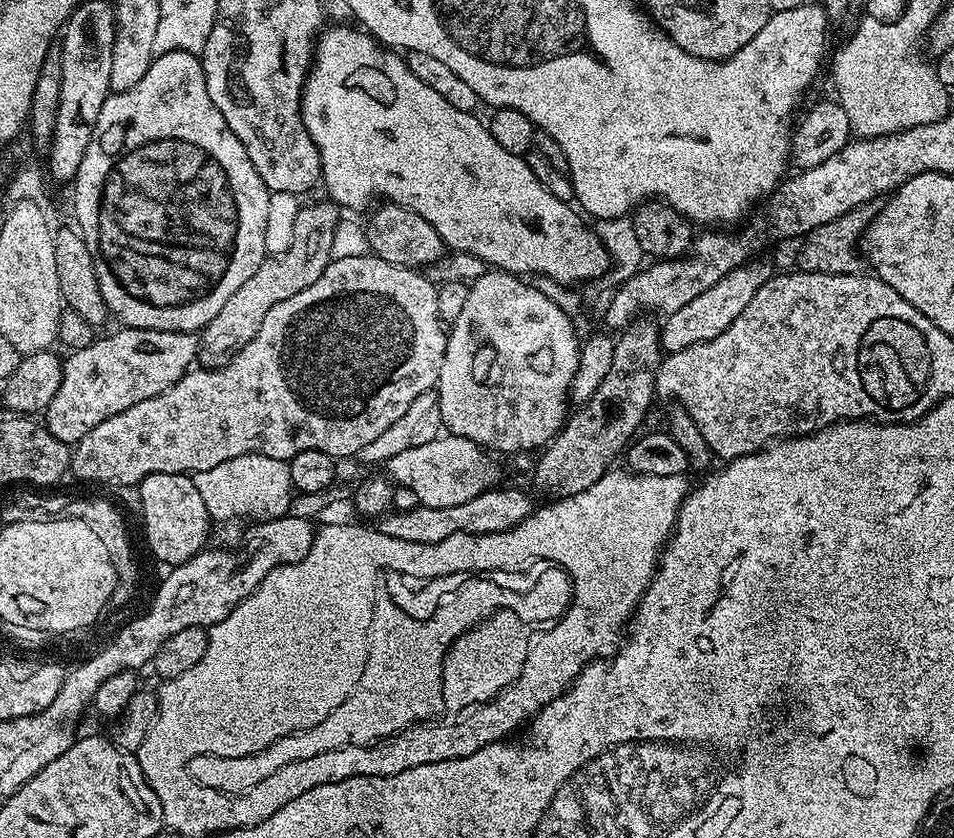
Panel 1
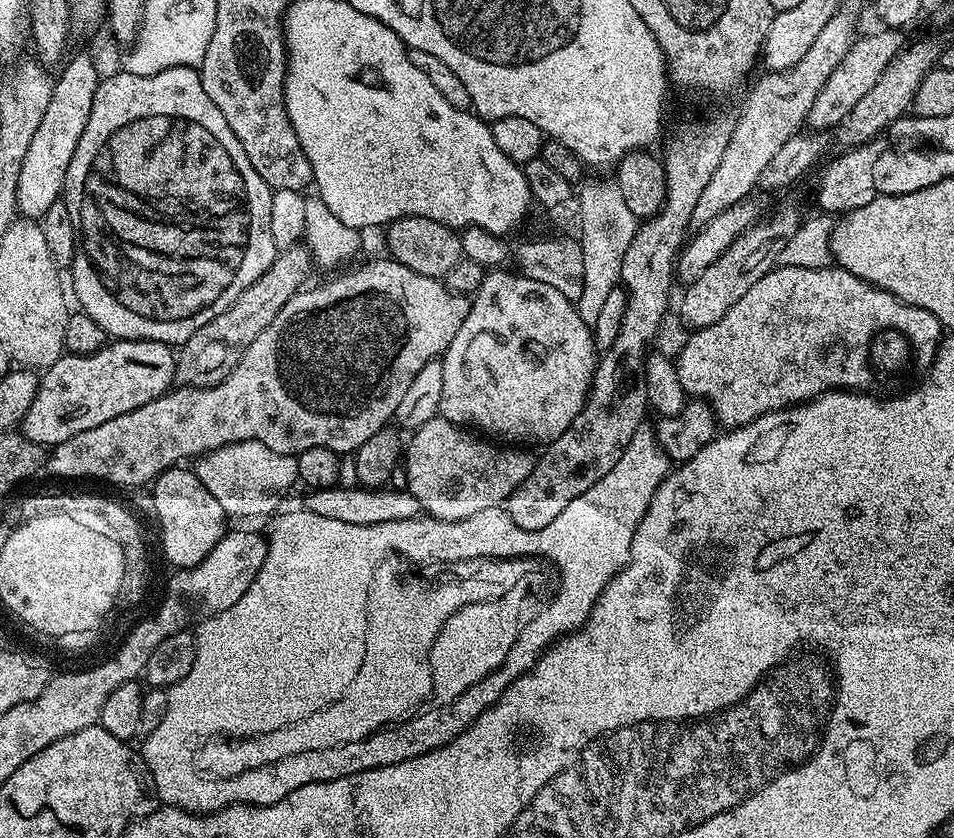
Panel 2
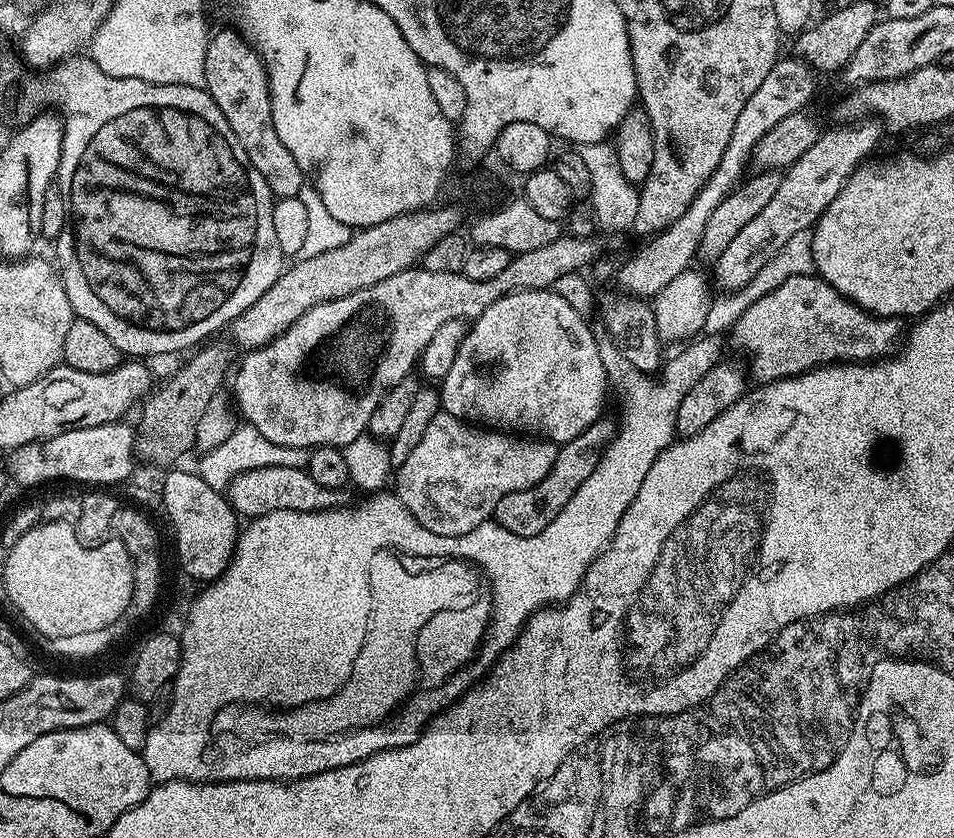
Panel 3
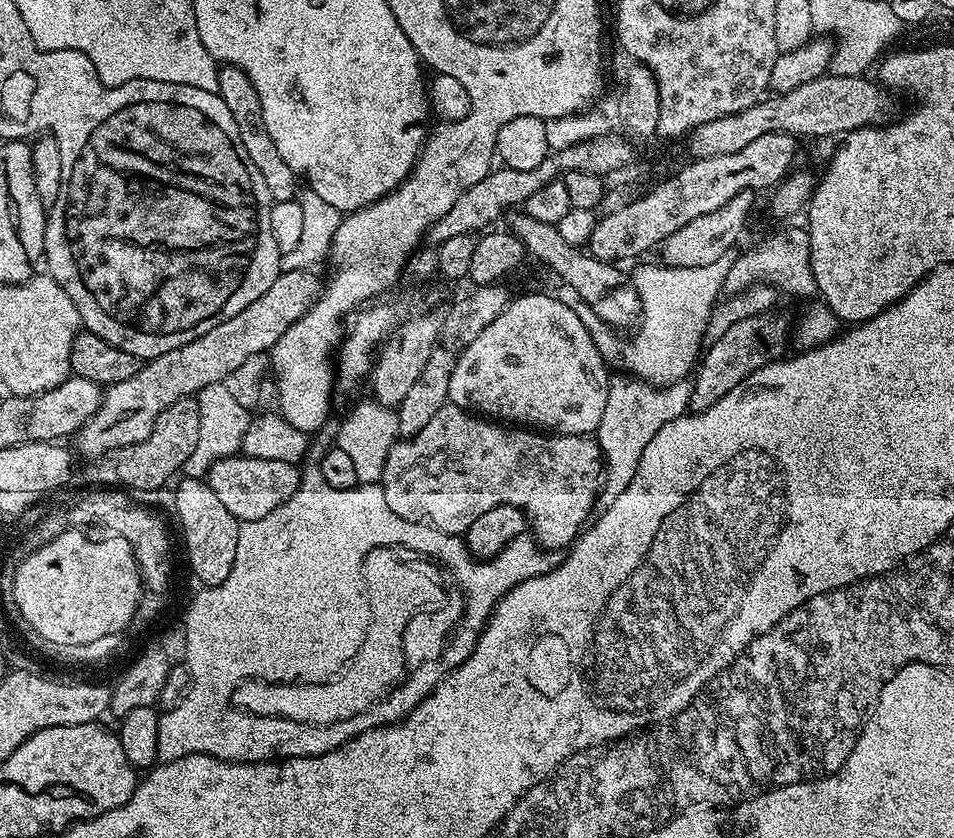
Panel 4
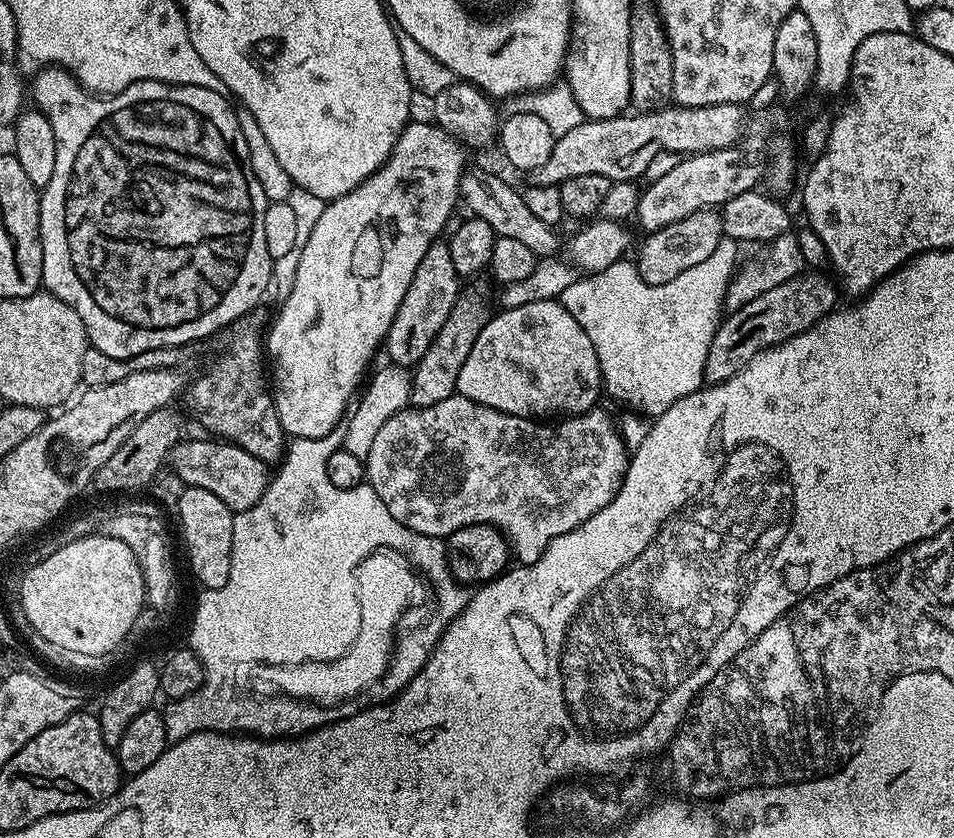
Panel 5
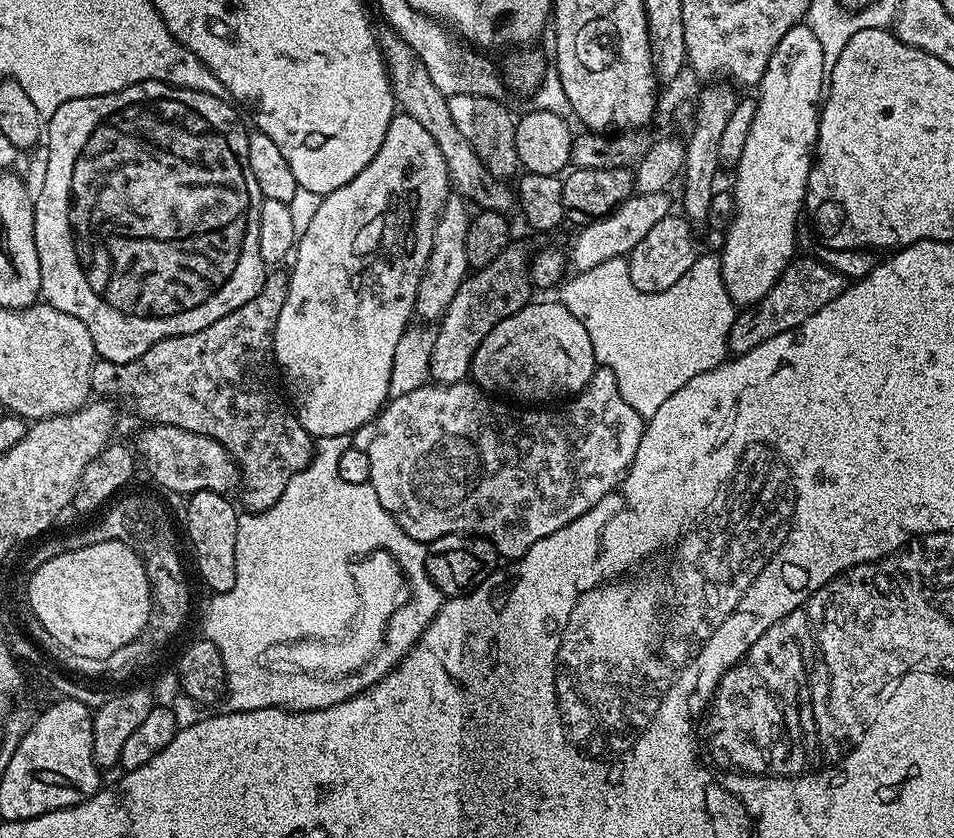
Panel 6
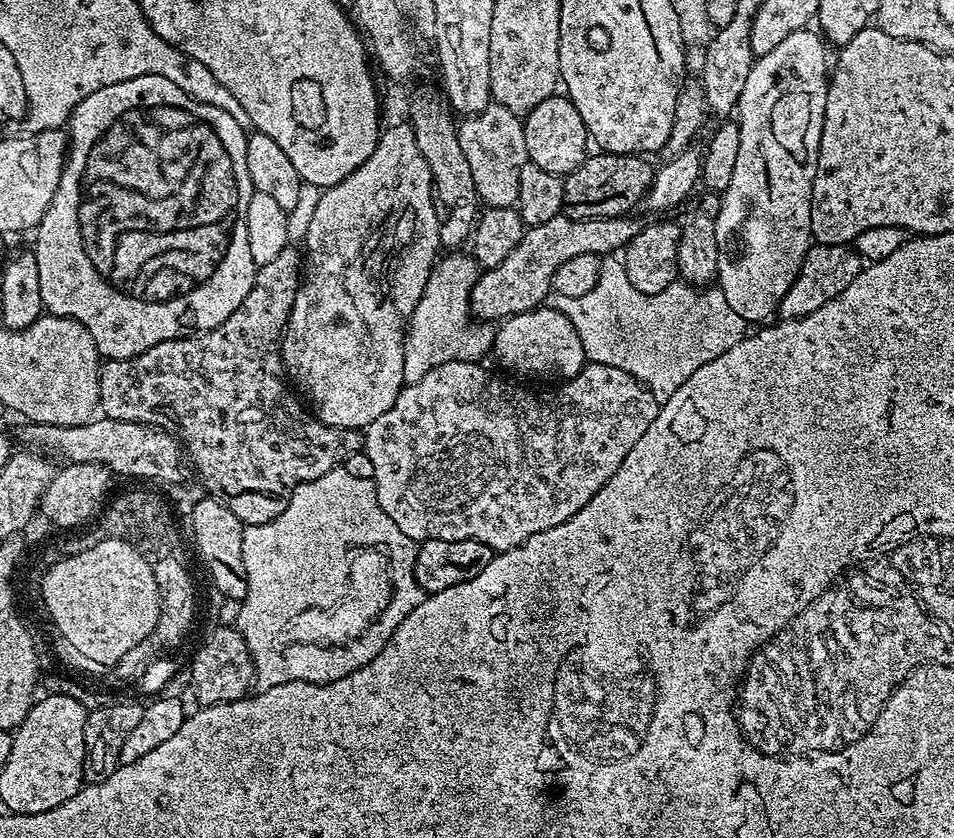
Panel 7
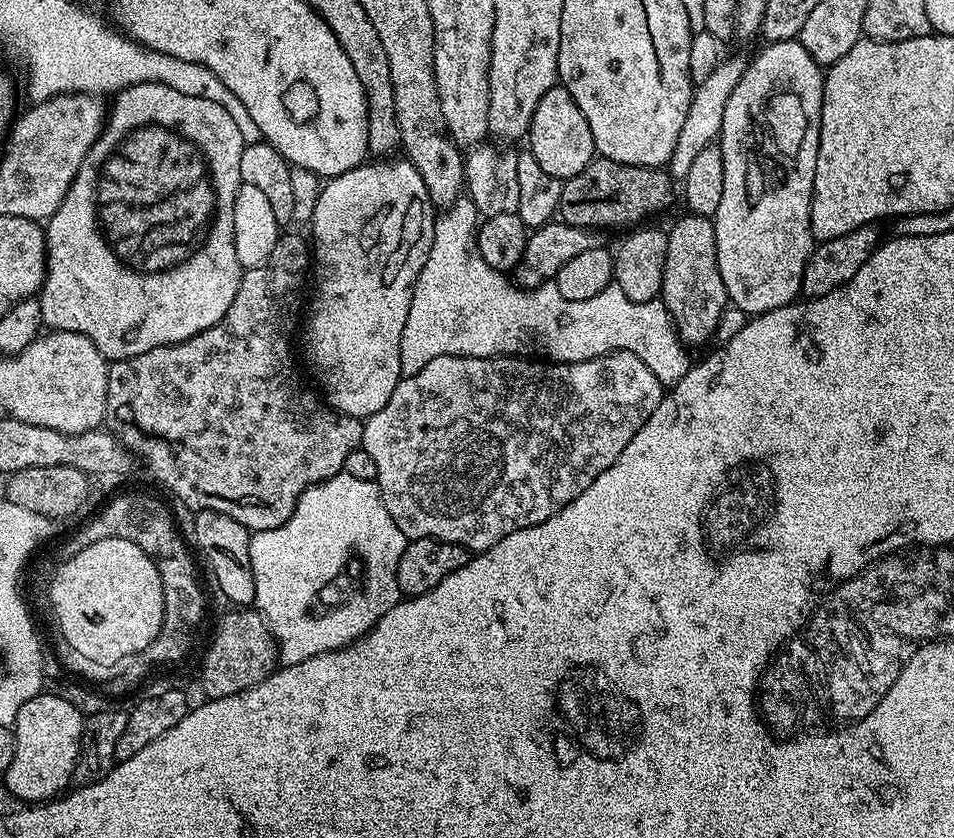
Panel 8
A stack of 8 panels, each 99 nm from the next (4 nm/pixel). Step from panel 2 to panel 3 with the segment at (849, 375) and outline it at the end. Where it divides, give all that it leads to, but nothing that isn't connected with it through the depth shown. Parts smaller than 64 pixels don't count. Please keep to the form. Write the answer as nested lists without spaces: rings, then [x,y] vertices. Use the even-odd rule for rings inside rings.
[[[811,274],[809,276],[794,276],[782,282],[780,286],[766,294],[765,297],[759,298],[754,302],[740,318],[736,324],[730,329],[732,340],[748,355],[748,360],[752,363],[752,372],[750,368],[750,376],[753,381],[761,384],[768,384],[771,380],[784,380],[788,376],[797,376],[803,372],[808,372],[811,368],[819,368],[821,364],[839,364],[841,362],[871,362],[879,358],[885,357],[887,354],[893,353],[897,345],[902,340],[902,328],[900,332],[901,321],[890,316],[876,316],[873,312],[867,312],[864,308],[859,308],[853,300],[847,300],[842,294],[838,294],[838,290],[834,290],[834,286],[830,286],[825,280],[819,276]]]

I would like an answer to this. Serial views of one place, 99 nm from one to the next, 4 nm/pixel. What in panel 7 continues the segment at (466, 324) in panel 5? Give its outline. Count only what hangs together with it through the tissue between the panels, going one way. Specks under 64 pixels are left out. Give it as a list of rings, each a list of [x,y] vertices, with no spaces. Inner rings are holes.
[[[649,212],[613,216],[610,219],[574,219],[561,214],[539,226],[527,227],[517,246],[510,250],[506,258],[477,277],[471,290],[469,309],[477,319],[486,322],[529,312],[549,297],[553,274],[567,259],[583,254],[596,254],[601,258],[613,255],[626,248],[635,235],[655,223],[655,220],[655,215]]]

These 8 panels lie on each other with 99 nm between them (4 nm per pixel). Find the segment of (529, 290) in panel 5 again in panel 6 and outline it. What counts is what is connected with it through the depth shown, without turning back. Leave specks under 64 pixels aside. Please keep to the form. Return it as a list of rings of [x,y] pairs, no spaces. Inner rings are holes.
[[[667,191],[633,194],[627,200],[623,200],[613,212],[606,216],[597,216],[591,222],[585,223],[588,225],[573,238],[572,249],[567,249],[569,265],[576,272],[585,272],[594,270],[594,266],[608,262],[610,258],[627,257],[628,253],[634,250],[634,246],[638,246],[638,242],[646,238],[647,232],[673,211],[668,195]]]

